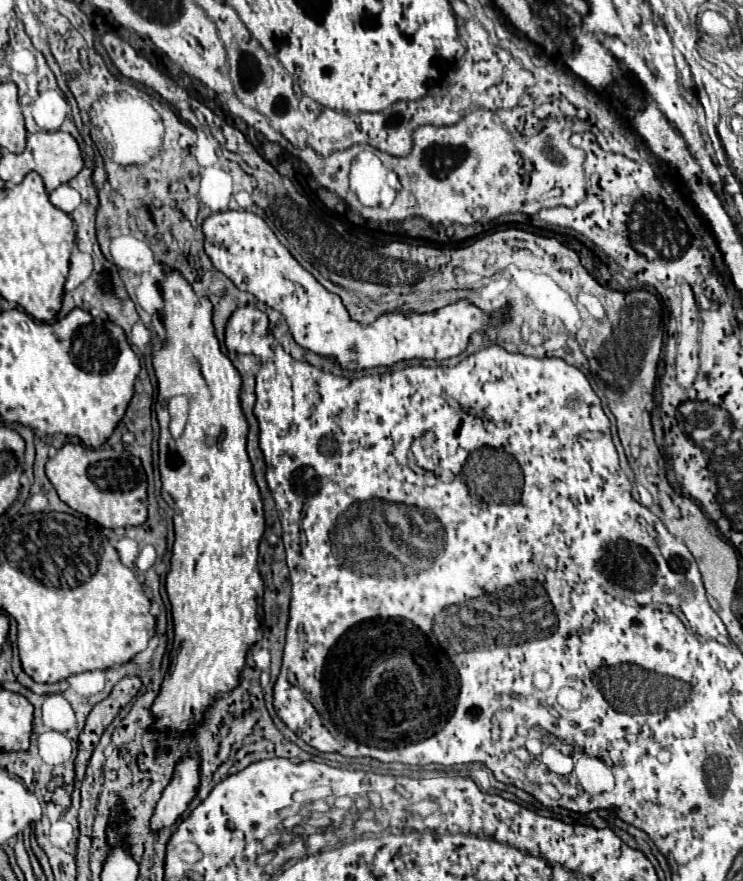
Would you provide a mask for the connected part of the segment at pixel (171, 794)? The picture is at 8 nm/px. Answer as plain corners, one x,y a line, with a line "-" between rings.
182,759
176,765
172,781
162,791
162,797
156,803
154,815
150,819
150,831
158,833
158,829
172,827
176,819
186,811
196,789
198,789
198,761

